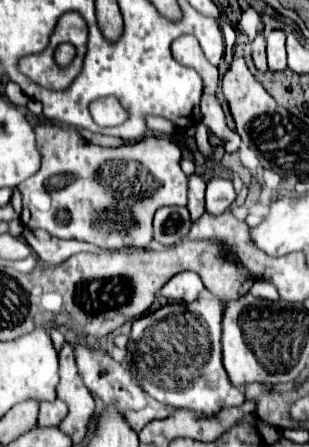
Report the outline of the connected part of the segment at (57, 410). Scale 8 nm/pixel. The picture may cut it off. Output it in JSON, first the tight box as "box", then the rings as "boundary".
{"box":[38,399,68,425],"boundary":[[[56,399],[50,403],[44,401],[44,403],[40,403],[38,423],[40,425],[58,425],[66,413],[68,413],[68,405],[64,405],[62,399]]]}

